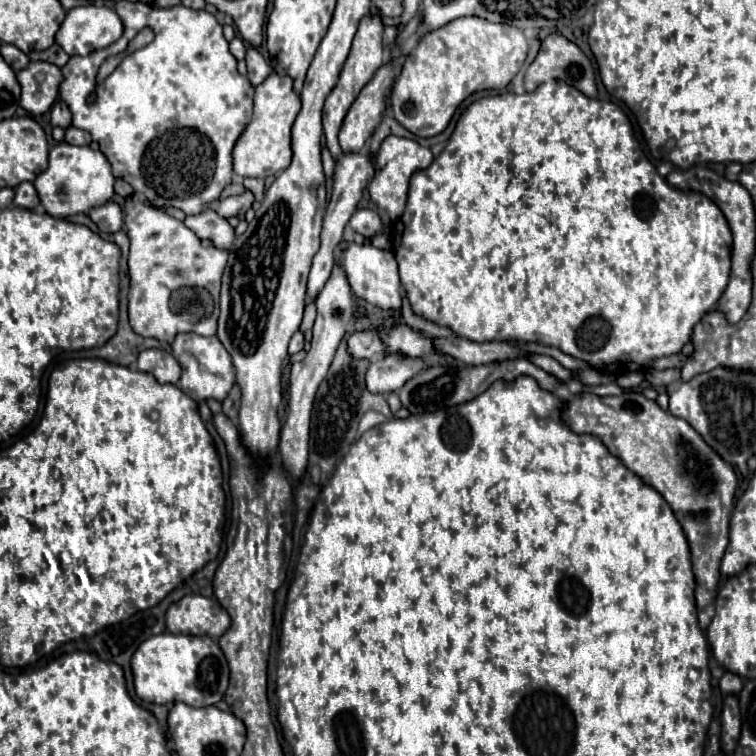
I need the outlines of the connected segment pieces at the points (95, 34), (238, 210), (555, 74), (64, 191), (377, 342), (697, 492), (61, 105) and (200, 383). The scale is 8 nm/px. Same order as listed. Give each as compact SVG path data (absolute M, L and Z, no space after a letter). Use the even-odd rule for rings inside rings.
M77 6L71 8L61 22L55 42L69 54L85 56L93 50L101 50L123 34L119 16L107 6Z
M245 190L245 192L239 194L239 196L229 196L229 198L225 198L225 200L219 200L219 202L215 204L215 210L217 210L217 214L223 216L223 218L243 216L243 214L251 208L253 200L255 200L253 194L251 194L249 190Z
M549 34L543 42L541 42L541 50L537 54L537 58L531 62L531 66L525 72L525 90L533 92L539 84L543 84L545 80L555 78L555 80L565 80L567 84L571 84L573 88L581 90L585 96L595 98L597 96L597 86L595 86L595 72L591 66L591 60L581 52L581 48L577 44L573 44L571 40L567 40L561 34Z
M59 142L49 152L49 168L41 172L33 184L45 212L55 218L65 218L79 212L87 214L91 208L105 204L113 196L113 182L115 178L111 174L111 166L99 150Z
M371 328L371 330L363 330L363 332L353 332L349 338L349 352L355 358L367 358L367 360L373 360L373 354L383 356L385 344L379 336L379 330Z
M581 392L567 402L563 418L573 432L597 436L623 466L667 500L691 548L693 572L697 578L697 606L703 610L713 604L719 586L719 564L729 544L729 516L737 488L733 466L705 444L685 420L667 414L641 392L627 392L621 396Z
M57 100L51 108L51 124L53 126L61 126L61 128L69 128L71 126L71 112L67 108L67 104L63 100Z
M195 332L177 334L171 348L173 348L173 356L177 358L177 362L181 364L181 370L183 370L179 388L185 394L189 394L195 402L197 400L203 402L207 398L223 400L227 396L227 392L235 384L235 368L233 368L229 352L223 348L223 344L217 340L217 336L197 336Z

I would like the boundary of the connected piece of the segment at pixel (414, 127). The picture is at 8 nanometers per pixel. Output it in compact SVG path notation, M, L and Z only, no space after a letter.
M465 16L427 32L405 56L391 90L391 108L401 126L415 136L441 134L459 104L479 90L505 88L527 58L527 40L519 28Z

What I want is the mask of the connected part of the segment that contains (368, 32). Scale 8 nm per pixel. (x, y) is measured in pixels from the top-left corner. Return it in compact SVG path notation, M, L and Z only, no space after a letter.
M377 12L375 16L367 14L359 20L359 26L357 26L357 34L353 38L353 44L351 44L351 52L339 72L339 80L335 84L335 88L331 90L331 94L327 96L325 100L325 108L323 108L323 130L325 130L325 142L327 142L327 148L331 150L333 156L341 154L341 148L339 148L339 142L337 142L337 134L339 134L339 128L343 124L343 118L349 110L349 106L353 104L353 100L357 98L357 94L361 92L361 88L373 78L373 74L377 72L377 68L381 68L383 64L383 44L381 44L381 34L383 34L383 22L381 22L381 12Z

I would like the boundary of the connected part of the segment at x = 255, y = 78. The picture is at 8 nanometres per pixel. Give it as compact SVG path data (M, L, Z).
M247 48L247 76L251 80L253 86L259 86L269 74L271 74L271 66L267 64L267 60L259 54L257 48Z

